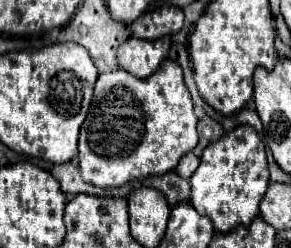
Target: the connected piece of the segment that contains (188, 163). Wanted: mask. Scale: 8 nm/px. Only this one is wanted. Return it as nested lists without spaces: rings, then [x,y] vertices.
[[[187,153],[187,155],[179,161],[175,173],[177,173],[179,177],[183,177],[183,179],[189,179],[189,177],[195,173],[197,165],[199,165],[199,159],[197,159],[193,153]]]

